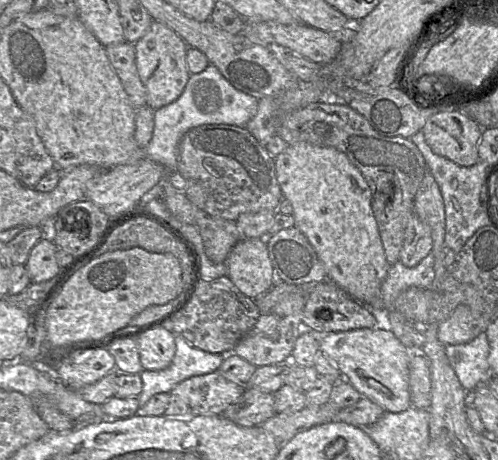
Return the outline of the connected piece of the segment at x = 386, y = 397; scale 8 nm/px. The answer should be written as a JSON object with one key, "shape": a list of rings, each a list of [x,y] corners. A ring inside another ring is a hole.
{"shape":[[[387,326],[336,333],[312,331],[312,335],[319,343],[319,350],[336,365],[343,379],[362,394],[362,398],[371,399],[384,411],[393,413],[402,412],[412,406],[409,391],[411,351]]]}

